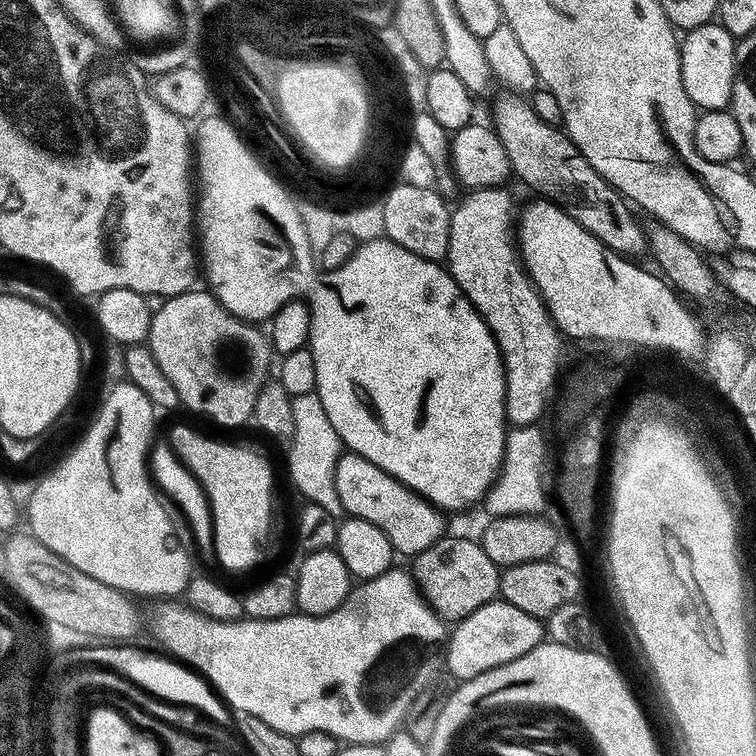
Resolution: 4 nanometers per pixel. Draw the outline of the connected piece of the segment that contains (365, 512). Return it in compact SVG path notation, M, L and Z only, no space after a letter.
M345 451L341 455L337 463L336 484L338 498L341 499L345 513L349 517L378 526L378 530L382 530L382 534L390 538L393 549L399 555L401 552L404 556L415 558L445 535L441 509L386 474L386 470L374 466L374 462L357 456L355 452Z

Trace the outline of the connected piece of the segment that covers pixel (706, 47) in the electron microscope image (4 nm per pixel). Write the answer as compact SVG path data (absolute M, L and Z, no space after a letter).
M719 22L703 24L683 33L679 41L680 46L680 69L682 70L682 86L686 86L686 94L690 102L697 109L713 112L719 108L727 109L732 103L732 87L736 77L736 46L737 37L729 34Z

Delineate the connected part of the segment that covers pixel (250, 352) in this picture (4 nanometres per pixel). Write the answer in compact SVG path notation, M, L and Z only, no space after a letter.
M189 290L183 292L180 296L169 296L163 301L161 308L157 307L152 314L152 325L148 331L147 345L148 349L154 354L154 358L158 358L158 366L162 366L162 371L166 374L166 378L170 378L170 382L174 382L174 390L178 390L180 395L180 403L186 409L193 408L196 412L201 412L204 416L209 416L216 424L221 424L224 428L236 428L239 424L244 424L252 420L252 411L254 410L256 395L260 392L261 385L269 379L268 367L273 367L274 353L270 347L270 341L267 335L260 334L256 336L256 332L251 328L251 323L245 322L237 318L234 314L227 312L212 295L211 291L196 292L197 290Z

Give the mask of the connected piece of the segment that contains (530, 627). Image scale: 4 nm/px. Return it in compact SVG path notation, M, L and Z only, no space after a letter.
M502 599L491 600L486 606L478 606L474 614L451 629L446 641L447 671L449 668L460 682L486 674L486 670L494 670L506 662L514 662L514 658L522 658L522 654L534 650L545 636L546 628L541 617L526 614L526 610L518 610L518 606L510 606Z

